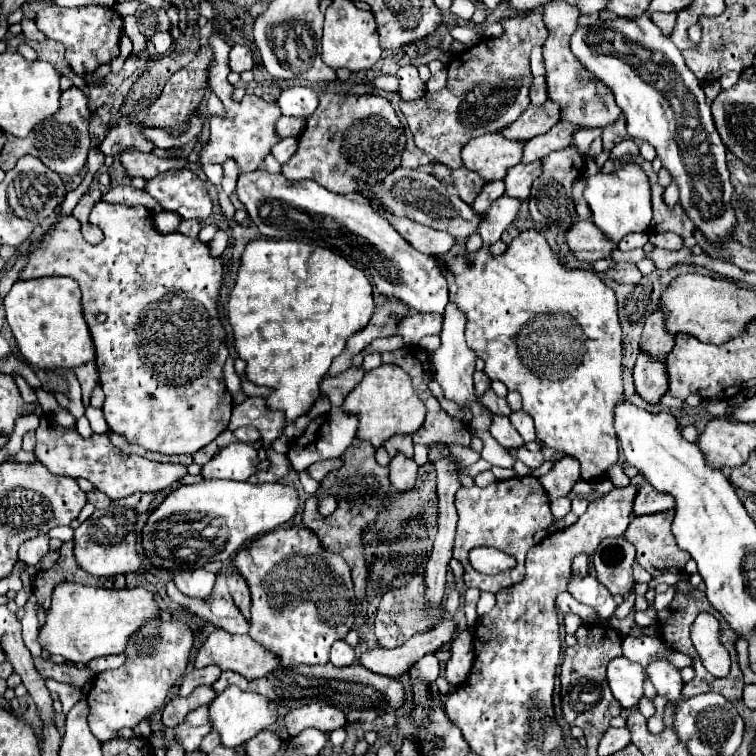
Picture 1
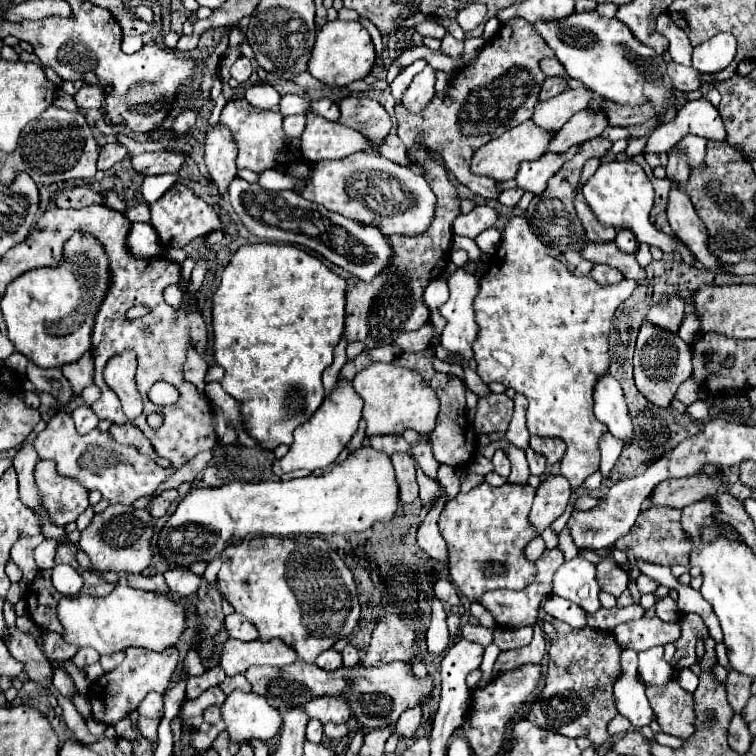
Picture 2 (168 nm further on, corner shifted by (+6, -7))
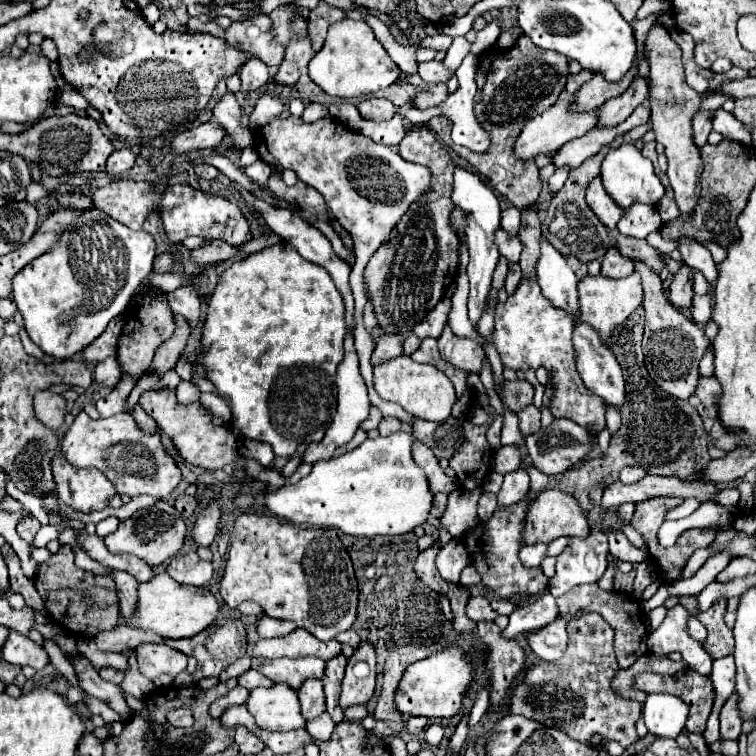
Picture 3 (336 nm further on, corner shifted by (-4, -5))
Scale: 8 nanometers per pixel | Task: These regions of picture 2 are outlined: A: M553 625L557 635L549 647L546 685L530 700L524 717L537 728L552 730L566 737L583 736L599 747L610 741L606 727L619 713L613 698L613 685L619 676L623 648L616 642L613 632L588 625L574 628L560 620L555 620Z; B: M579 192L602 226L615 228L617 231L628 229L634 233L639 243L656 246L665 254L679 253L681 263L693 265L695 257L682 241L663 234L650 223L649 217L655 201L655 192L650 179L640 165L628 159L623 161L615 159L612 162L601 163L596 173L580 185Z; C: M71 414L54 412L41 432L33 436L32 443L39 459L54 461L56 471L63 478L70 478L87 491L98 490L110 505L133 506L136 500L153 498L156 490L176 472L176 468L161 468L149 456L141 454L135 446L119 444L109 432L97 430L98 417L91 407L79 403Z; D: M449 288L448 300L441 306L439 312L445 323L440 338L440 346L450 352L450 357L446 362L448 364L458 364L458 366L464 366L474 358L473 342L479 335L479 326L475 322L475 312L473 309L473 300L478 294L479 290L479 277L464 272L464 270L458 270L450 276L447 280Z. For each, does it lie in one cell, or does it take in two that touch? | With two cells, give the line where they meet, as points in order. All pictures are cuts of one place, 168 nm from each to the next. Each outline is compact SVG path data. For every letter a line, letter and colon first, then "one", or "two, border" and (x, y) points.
A: one
B: one
C: two, border (71, 414), (74, 427), (81, 434), (88, 433), (94, 428), (96, 429)
D: one

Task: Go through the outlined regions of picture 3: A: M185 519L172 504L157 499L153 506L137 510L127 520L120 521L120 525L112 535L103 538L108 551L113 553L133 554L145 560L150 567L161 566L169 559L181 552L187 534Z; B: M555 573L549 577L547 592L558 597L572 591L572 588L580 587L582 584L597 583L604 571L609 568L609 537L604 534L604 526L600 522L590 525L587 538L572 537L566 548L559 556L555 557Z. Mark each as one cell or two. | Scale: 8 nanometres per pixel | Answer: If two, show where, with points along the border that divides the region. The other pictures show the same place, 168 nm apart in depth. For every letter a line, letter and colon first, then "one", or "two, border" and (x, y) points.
A: one
B: one

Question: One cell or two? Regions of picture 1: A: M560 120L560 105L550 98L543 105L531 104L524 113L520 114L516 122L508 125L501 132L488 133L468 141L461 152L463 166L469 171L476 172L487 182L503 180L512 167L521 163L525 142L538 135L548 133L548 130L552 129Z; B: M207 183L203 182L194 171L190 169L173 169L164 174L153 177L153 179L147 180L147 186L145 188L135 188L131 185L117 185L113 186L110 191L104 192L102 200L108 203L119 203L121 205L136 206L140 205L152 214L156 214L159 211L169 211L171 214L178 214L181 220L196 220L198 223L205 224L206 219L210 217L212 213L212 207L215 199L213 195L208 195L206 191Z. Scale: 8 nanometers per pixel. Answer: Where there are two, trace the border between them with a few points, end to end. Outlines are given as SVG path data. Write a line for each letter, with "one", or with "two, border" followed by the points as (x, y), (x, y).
A: two, border (501, 131), (506, 137), (525, 141)
B: two, border (145, 188), (154, 199), (162, 209)

